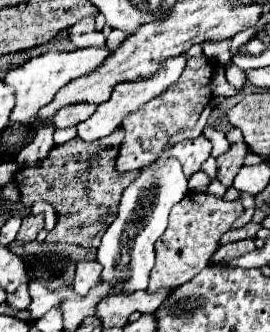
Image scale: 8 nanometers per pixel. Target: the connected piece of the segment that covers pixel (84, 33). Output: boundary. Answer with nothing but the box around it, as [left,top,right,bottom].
[70,16,106,48]

